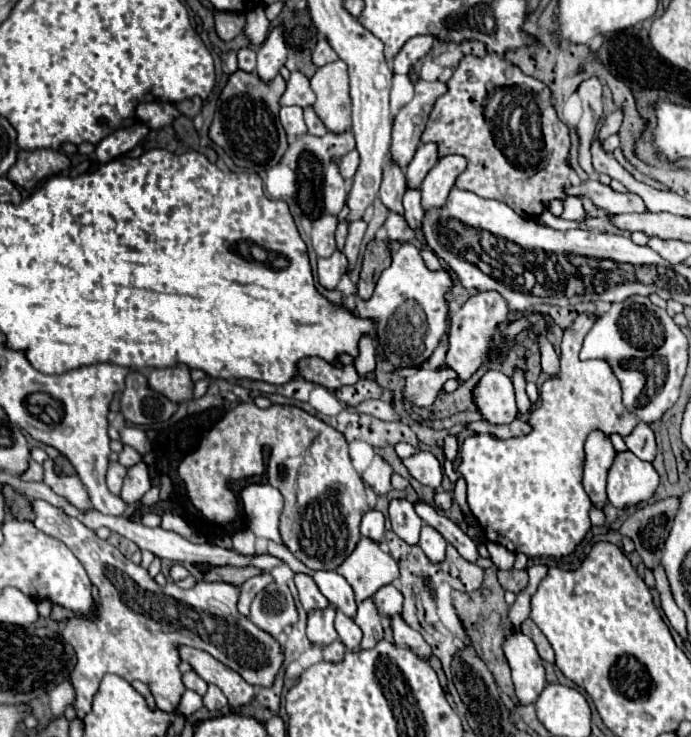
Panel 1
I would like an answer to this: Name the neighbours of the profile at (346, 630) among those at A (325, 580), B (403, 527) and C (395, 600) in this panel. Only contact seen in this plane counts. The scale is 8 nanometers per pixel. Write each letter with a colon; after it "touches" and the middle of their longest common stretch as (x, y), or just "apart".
A: touches (343, 613)
B: apart
C: apart

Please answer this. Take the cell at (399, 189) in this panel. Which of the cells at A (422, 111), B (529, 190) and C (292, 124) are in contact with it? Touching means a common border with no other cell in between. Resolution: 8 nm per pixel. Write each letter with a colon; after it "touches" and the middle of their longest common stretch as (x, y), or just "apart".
A: touches (396, 164)
B: apart
C: apart

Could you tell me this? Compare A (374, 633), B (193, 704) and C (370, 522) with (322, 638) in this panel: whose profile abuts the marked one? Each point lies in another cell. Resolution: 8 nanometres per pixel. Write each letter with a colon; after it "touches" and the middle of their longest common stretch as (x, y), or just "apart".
A: apart
B: apart
C: apart

